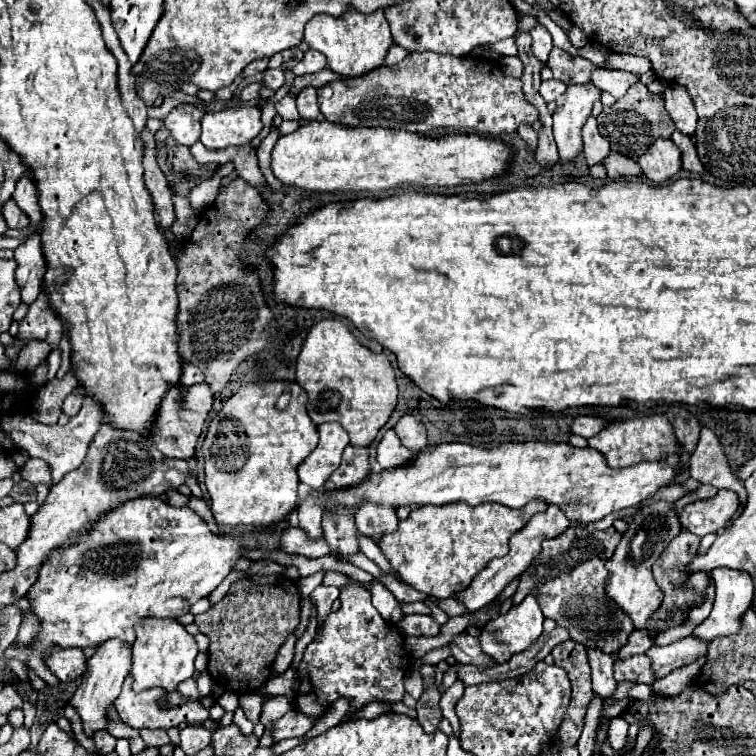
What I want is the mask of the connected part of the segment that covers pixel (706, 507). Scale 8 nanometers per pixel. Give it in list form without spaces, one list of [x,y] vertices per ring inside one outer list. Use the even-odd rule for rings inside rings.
[[[718,490],[716,496],[688,504],[680,514],[680,524],[692,534],[706,536],[718,532],[736,512],[740,500],[734,490]]]

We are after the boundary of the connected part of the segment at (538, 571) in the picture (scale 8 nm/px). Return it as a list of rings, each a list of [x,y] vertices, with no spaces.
[[[578,524],[566,528],[562,536],[544,540],[540,556],[534,558],[520,576],[514,604],[522,602],[524,596],[534,594],[542,606],[544,616],[566,628],[574,642],[616,654],[618,648],[626,644],[628,634],[634,630],[632,620],[614,602],[610,602],[604,592],[608,576],[604,564],[618,546],[620,536],[622,534],[616,532],[616,528],[588,532],[582,524]]]

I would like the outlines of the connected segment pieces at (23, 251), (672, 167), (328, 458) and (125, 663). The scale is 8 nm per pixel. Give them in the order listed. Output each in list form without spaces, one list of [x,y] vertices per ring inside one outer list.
[[[40,234],[28,236],[16,250],[14,260],[18,264],[16,268],[16,282],[20,286],[22,302],[32,304],[40,292],[42,278],[46,272],[46,260],[42,254],[42,240]]]
[[[658,138],[648,152],[638,158],[638,164],[648,180],[662,184],[680,170],[680,148],[670,138]]]
[[[326,422],[318,426],[320,442],[298,466],[300,482],[312,490],[320,490],[330,474],[340,466],[344,448],[348,446],[348,434],[338,422]]]
[[[112,638],[100,644],[96,648],[96,654],[86,660],[86,672],[82,674],[82,684],[72,696],[72,706],[78,710],[84,724],[84,732],[88,736],[92,736],[96,730],[106,728],[108,706],[116,700],[124,678],[130,674],[130,668],[132,668],[132,644],[124,644],[118,638]]]

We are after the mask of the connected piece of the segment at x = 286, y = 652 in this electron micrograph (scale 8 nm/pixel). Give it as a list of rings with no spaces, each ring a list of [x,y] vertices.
[[[292,632],[292,634],[286,638],[286,642],[282,644],[282,648],[280,648],[278,656],[276,656],[276,662],[274,662],[274,670],[276,670],[278,674],[282,674],[282,672],[286,672],[286,670],[290,668],[290,664],[292,664],[292,660],[294,660],[294,646],[296,646],[296,642],[298,642],[298,638],[296,638],[296,634]]]

